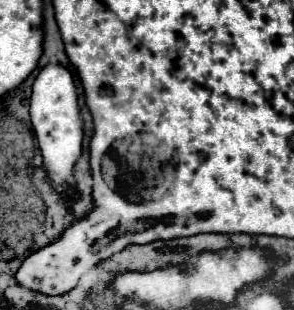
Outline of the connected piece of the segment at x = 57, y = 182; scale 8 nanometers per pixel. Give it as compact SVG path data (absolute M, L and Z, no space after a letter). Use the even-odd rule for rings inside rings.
M47 65L41 69L41 73L37 75L35 83L33 83L33 95L31 95L31 123L33 123L33 131L37 135L37 141L39 141L39 149L41 149L41 155L43 155L43 163L47 167L47 173L49 173L49 181L53 183L53 187L59 191L59 193L69 193L69 195L75 195L69 187L67 187L67 181L71 177L71 169L77 161L77 157L81 155L81 139L83 139L83 131L81 131L81 119L79 119L79 107L77 107L77 85L73 81L73 75L61 67L61 65Z

